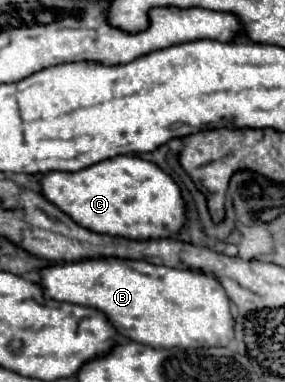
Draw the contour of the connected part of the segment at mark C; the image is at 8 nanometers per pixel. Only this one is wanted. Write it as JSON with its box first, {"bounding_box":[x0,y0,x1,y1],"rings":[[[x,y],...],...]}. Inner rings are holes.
{"bounding_box":[41,156,187,240],"rings":[[[115,156],[77,172],[49,172],[43,176],[41,188],[49,202],[99,234],[159,240],[175,236],[187,226],[185,200],[179,186],[157,164],[137,156]]]}

